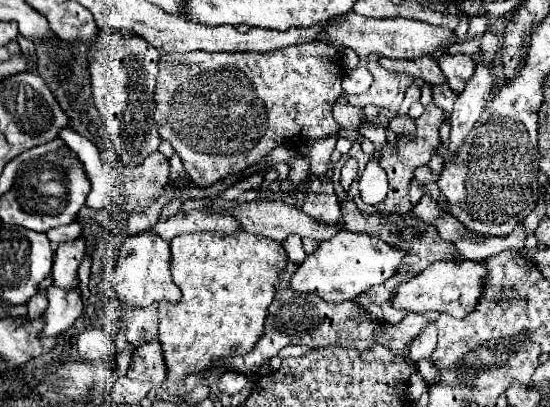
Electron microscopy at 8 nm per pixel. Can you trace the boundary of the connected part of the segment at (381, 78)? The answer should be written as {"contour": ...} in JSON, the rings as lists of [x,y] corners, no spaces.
{"contour":[[[369,61],[367,67],[373,73],[373,85],[367,93],[359,95],[359,105],[373,103],[391,111],[399,111],[403,103],[403,93],[409,85],[413,85],[413,77],[387,71],[377,61]]]}

